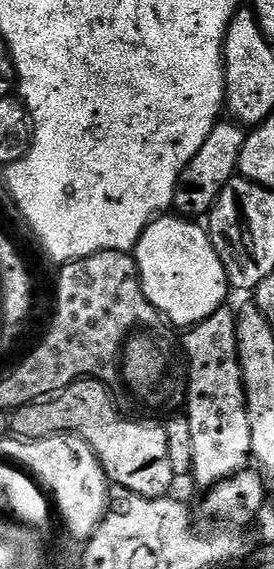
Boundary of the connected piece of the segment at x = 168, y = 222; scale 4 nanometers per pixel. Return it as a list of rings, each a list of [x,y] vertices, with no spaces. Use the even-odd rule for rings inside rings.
[[[174,213],[160,214],[143,230],[133,252],[145,297],[166,322],[182,329],[196,327],[228,302],[225,265],[213,249],[210,234],[195,223]]]

